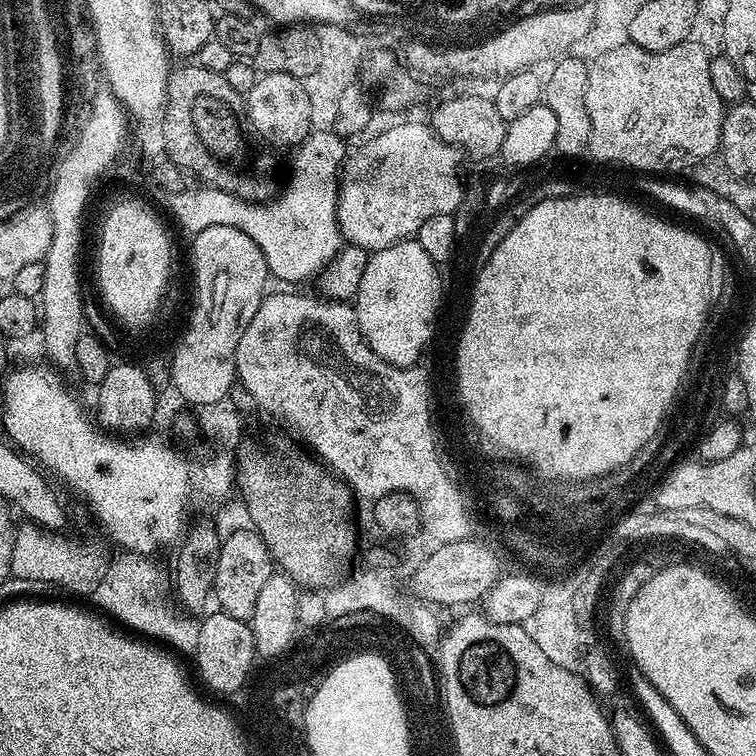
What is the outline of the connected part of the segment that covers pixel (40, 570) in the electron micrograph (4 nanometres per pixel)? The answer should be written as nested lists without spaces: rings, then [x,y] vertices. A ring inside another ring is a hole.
[[[32,522],[22,524],[16,528],[14,554],[10,558],[13,577],[33,579],[34,582],[51,581],[56,584],[57,589],[67,593],[71,593],[74,588],[78,589],[78,595],[96,584],[104,564],[99,552],[93,549],[79,551],[73,537],[70,538],[59,531],[45,531]]]

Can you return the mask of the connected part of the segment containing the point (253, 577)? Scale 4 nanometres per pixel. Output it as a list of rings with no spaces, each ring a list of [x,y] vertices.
[[[251,526],[240,528],[223,537],[218,554],[217,573],[213,590],[219,611],[230,614],[230,618],[251,621],[254,605],[262,585],[274,574],[274,561],[264,539]]]

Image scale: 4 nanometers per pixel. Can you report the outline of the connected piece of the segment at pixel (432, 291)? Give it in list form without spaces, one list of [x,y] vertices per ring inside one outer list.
[[[415,238],[399,240],[369,255],[362,282],[358,282],[354,307],[360,333],[378,358],[399,368],[408,368],[408,362],[415,359],[432,328],[433,312],[446,300],[440,272]]]

